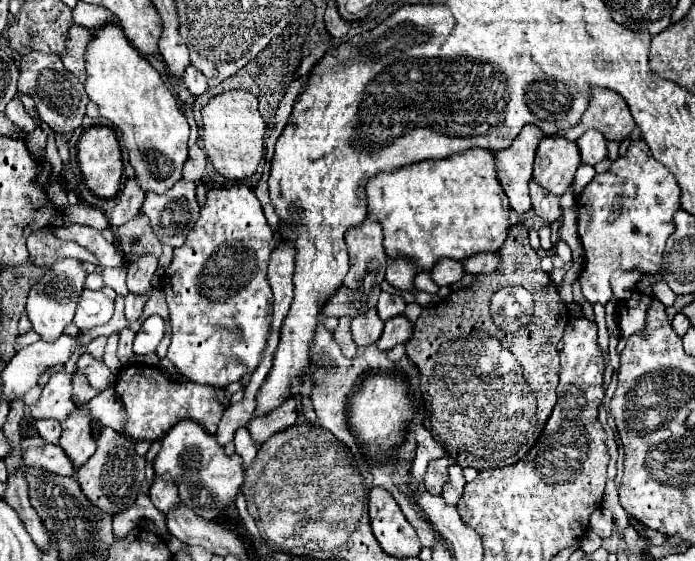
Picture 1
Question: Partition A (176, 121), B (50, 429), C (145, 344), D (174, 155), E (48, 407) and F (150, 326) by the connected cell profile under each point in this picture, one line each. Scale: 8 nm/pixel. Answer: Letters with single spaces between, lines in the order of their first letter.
A D
B
C F
E

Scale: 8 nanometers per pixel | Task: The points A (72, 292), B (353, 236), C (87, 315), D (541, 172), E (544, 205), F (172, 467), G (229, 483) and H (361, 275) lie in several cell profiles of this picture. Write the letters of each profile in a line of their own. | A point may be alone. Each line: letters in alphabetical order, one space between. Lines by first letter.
A
B H
C
D
E
F G

